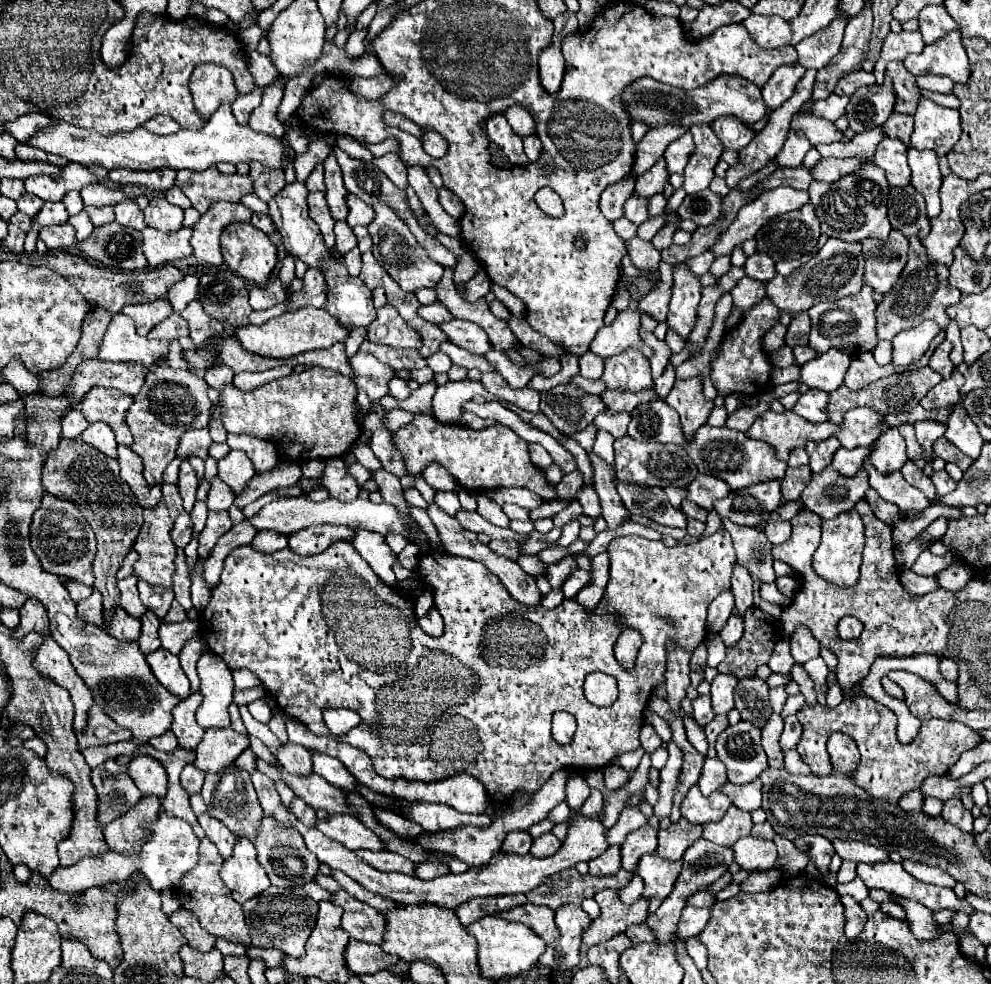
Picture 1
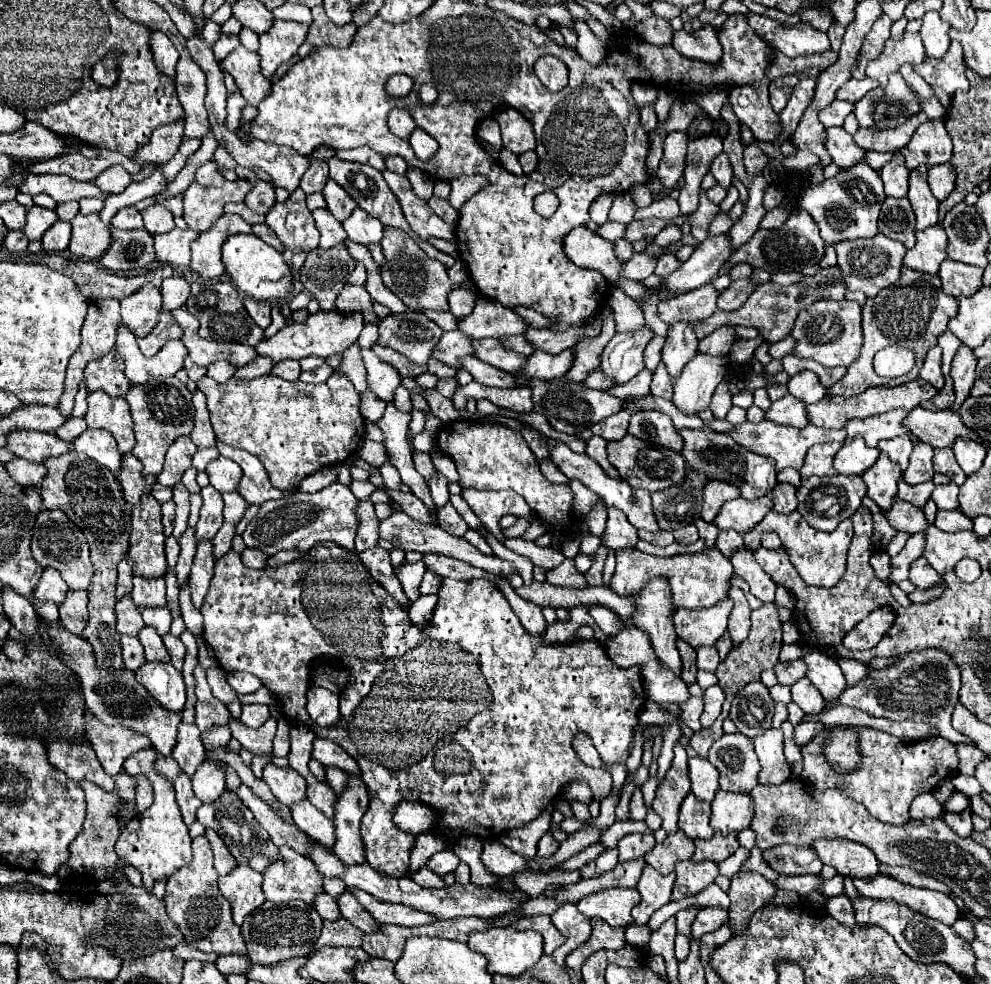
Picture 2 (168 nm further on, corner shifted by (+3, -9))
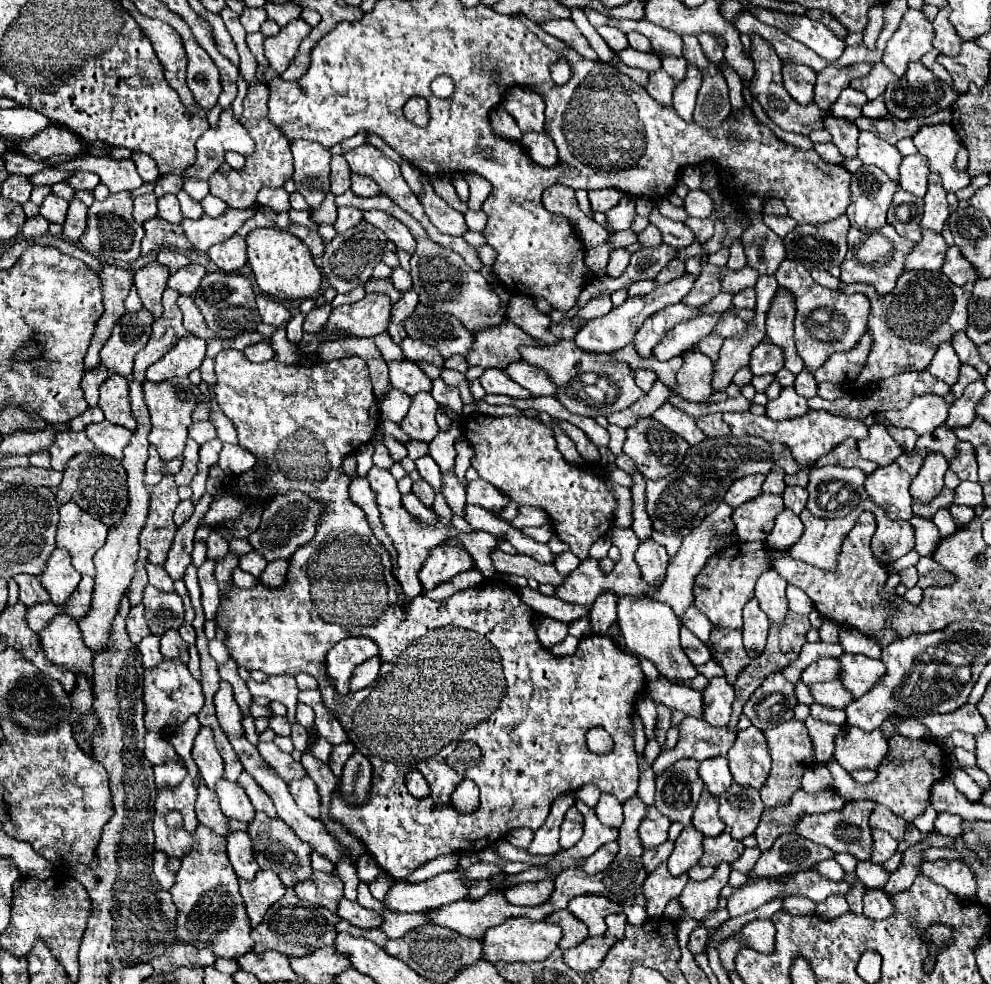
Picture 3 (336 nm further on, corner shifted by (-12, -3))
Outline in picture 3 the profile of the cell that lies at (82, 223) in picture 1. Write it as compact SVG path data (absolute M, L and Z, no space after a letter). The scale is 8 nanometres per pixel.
M128 191L108 195L104 201L94 201L88 209L88 225L84 235L80 237L82 247L96 255L98 259L114 259L114 261L134 261L140 255L140 241L144 237L144 229L132 217L132 197Z

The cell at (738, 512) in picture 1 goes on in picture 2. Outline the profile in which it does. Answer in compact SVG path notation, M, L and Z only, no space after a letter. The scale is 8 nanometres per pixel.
M765 495L759 497L755 501L747 501L747 499L733 499L727 501L717 517L713 519L713 525L717 529L735 529L737 533L747 533L749 529L753 529L769 511L773 509L773 501Z

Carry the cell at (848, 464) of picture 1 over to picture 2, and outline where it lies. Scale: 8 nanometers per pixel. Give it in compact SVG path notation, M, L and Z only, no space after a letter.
M861 437L843 445L835 455L833 467L841 475L863 475L879 457L879 449L869 449Z

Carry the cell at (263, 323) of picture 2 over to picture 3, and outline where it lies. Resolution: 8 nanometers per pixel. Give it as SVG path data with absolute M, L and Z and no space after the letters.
M256 295L256 307L258 307L258 313L262 317L262 323L268 323L268 325L284 325L288 323L290 319L290 311L278 303L278 301L272 301L270 297L266 295Z

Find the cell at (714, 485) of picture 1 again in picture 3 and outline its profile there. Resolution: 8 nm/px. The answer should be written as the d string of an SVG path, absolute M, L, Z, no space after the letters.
M746 475L738 481L734 481L724 497L724 501L732 507L740 507L742 503L758 497L762 493L762 483L764 483L764 475Z

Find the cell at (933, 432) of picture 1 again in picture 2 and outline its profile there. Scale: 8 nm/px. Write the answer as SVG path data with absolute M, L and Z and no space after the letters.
M919 441L913 447L911 459L909 459L909 467L905 469L905 481L909 485L917 485L917 483L925 483L933 479L933 447L925 445L923 441Z

